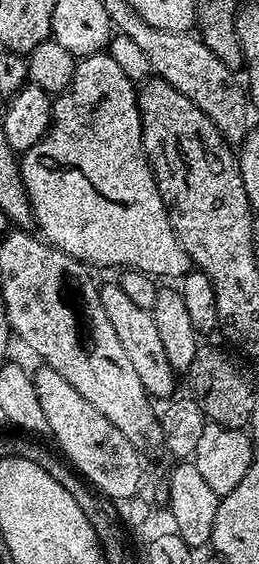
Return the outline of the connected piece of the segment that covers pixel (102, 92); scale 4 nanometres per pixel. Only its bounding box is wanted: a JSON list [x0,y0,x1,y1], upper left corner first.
[20,53,192,281]

